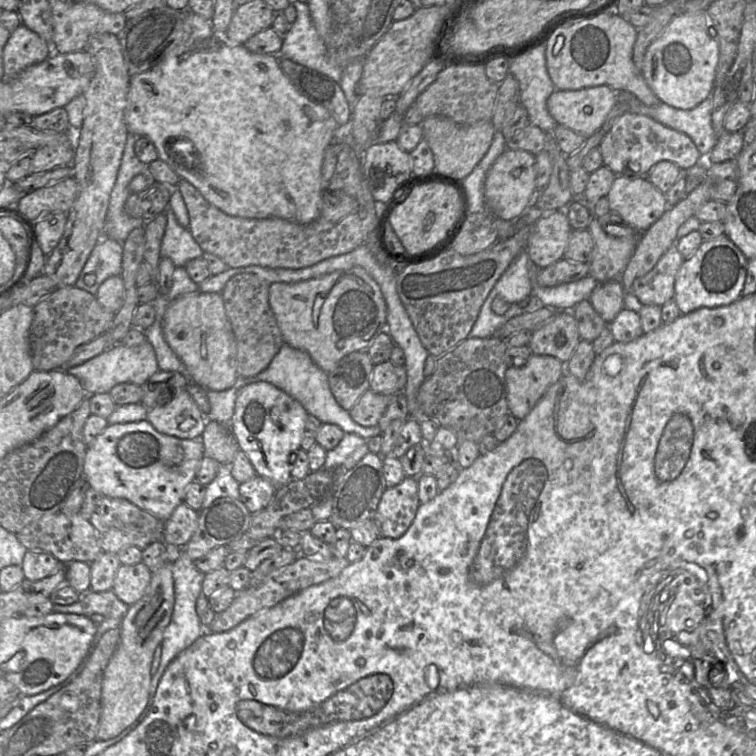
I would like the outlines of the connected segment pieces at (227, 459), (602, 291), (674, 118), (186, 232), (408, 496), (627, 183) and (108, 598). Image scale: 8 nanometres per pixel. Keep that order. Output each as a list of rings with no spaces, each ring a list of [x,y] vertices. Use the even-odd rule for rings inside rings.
[[[207,421],[201,435],[205,457],[230,466],[240,450],[238,442],[229,425],[222,425],[216,421]]]
[[[619,279],[599,282],[589,301],[598,315],[609,325],[624,308],[625,290]]]
[[[619,92],[618,102],[625,105],[625,112],[648,116],[673,130],[686,134],[702,156],[707,156],[717,143],[718,138],[712,127],[711,97],[690,110],[677,109],[663,102],[646,106],[629,92]]]
[[[169,206],[165,214],[167,225],[160,248],[161,258],[170,258],[176,267],[181,267],[192,259],[202,257],[204,251],[193,238],[189,228],[178,223]]]
[[[406,476],[396,486],[386,488],[374,517],[379,537],[401,537],[413,522],[420,504],[417,477]]]
[[[617,175],[607,198],[610,211],[618,213],[637,233],[645,232],[668,209],[665,194],[647,176]]]
[[[89,590],[80,600],[72,605],[54,604],[53,611],[57,613],[78,614],[90,617],[94,614],[104,616],[106,619],[122,620],[130,606],[121,601],[113,590],[94,592]]]

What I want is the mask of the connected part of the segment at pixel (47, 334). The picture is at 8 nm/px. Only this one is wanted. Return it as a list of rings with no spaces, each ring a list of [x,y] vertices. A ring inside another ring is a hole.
[[[60,286],[34,306],[29,331],[30,352],[34,370],[61,369],[73,352],[109,330],[115,313],[105,309],[95,295],[76,286]]]

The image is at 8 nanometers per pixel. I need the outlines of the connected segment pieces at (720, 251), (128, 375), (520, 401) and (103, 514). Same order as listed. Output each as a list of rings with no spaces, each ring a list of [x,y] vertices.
[[[725,234],[716,239],[704,240],[698,249],[683,261],[676,274],[673,299],[681,314],[701,307],[726,306],[738,300],[742,296],[747,265],[748,259]]]
[[[146,340],[134,347],[118,343],[80,365],[67,368],[66,371],[79,379],[88,395],[94,395],[109,393],[114,386],[120,383],[142,386],[159,371],[159,368],[154,348]]]
[[[532,354],[522,367],[508,367],[505,373],[506,399],[509,413],[519,421],[534,408],[550,386],[558,382],[565,373],[565,364],[557,358]]]
[[[104,496],[90,517],[102,552],[118,553],[121,549],[136,546],[145,549],[153,542],[162,540],[164,521],[123,498]]]

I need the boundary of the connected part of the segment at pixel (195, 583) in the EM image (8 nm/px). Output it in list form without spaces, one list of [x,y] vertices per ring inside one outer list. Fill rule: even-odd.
[[[183,551],[174,554],[174,560],[172,561],[171,566],[175,592],[174,609],[170,623],[166,627],[163,634],[163,639],[161,642],[161,661],[156,674],[151,678],[149,699],[144,709],[145,711],[146,709],[150,709],[159,681],[168,665],[180,652],[192,645],[192,643],[194,643],[204,633],[204,631],[206,631],[196,613],[196,602],[202,592],[202,583],[205,574],[197,569],[194,561],[191,560]]]

